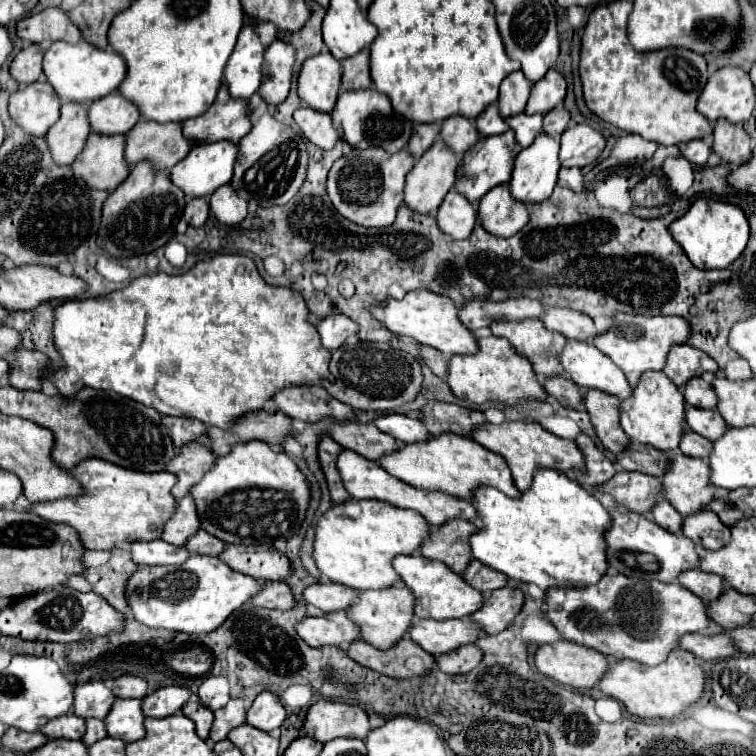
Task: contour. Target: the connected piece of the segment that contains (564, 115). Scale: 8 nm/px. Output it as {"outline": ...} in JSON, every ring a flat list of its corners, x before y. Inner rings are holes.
{"outline":[[559,104,557,108,553,108,553,112,547,112,547,114,545,114,543,132,549,134,549,136,553,136,553,138,559,138,559,136,567,130,569,120,571,120,569,110,567,110,563,104]]}

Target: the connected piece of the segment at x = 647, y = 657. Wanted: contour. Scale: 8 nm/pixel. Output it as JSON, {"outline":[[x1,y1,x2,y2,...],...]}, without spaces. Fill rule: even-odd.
{"outline":[[605,574,597,584,585,588,549,588,543,598,547,620,559,630,565,640,589,646,601,654,615,658,637,660,647,666,655,666,667,658,671,650,677,648,677,640,687,632,701,632,709,626,709,616,705,612,705,602,683,588,681,584,665,584,661,580,637,580,623,574]]}

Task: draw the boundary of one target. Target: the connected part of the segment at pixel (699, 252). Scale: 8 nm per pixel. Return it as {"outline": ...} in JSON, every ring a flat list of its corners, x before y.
{"outline":[[699,196,697,200,691,202,687,214,683,214,671,224,669,232,681,244,687,258,697,268,711,270,711,268,725,268,741,256,749,240,749,222,739,206]]}

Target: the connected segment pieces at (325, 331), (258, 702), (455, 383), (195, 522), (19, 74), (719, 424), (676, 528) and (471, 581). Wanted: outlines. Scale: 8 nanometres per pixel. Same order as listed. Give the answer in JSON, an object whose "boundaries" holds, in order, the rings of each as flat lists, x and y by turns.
{"boundaries":[[[337,314,337,316,327,316,327,318,319,320,319,322,315,324,315,328,317,328,319,336,321,336,321,344,323,344,329,352,337,350,349,336,357,334,357,330,359,330,359,326,357,326,351,318,341,316,341,314]],[[261,692,247,712,247,722,263,732,281,728,285,718,287,718,285,706,281,704,279,696,271,694,271,692]],[[487,336,477,338,477,352,475,354,455,354,449,358,447,368,447,384,451,392,471,404,485,404,485,402,503,402,507,406,517,404,519,400,545,400,545,390,537,382,535,372,531,370,531,364,525,356,517,354,517,350,509,344,505,338]],[[185,496,177,502,173,516,163,524,159,538,169,542,169,544,183,546,185,540,191,534,195,534,197,530,199,530,199,518,197,518,195,502,193,502,191,496]],[[39,44,25,46,11,62,11,76,19,84,37,82,43,76,43,48]],[[687,406,685,422,689,424,689,428,693,432,697,432,709,440,717,440,727,430,725,420,721,420,721,416,715,410,701,410,701,408]],[[659,500,653,510,651,510,651,518,655,524,659,524,661,528,673,532,673,534,679,534,681,532,681,522,683,522,683,516,677,514,677,510,667,502,667,500]],[[471,560,461,576,465,578,465,582,469,586,473,586,475,590,479,590,483,594,507,586,507,576,505,574,501,574,493,568,487,568,485,564,479,564,477,560]]]}

